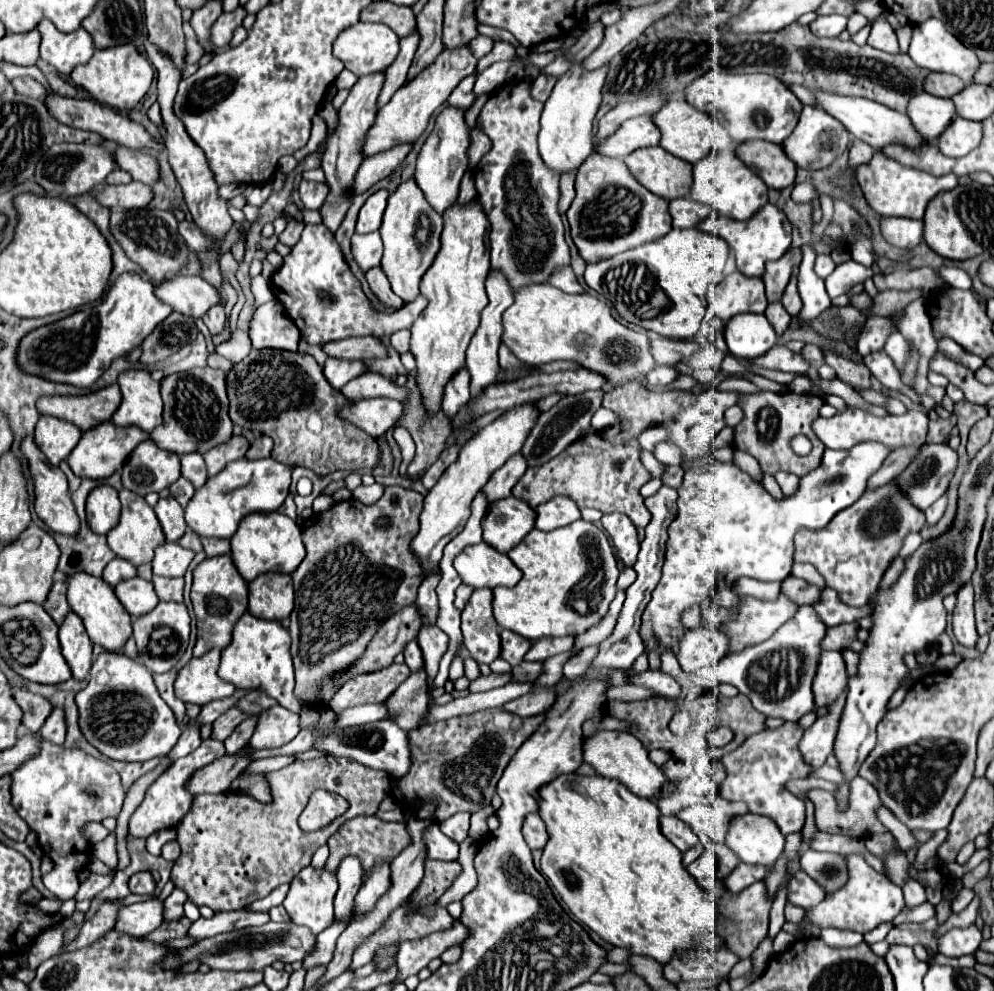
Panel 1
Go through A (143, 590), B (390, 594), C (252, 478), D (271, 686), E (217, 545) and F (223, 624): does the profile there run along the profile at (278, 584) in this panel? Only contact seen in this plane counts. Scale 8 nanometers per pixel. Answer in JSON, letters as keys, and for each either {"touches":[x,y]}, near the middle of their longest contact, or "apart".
{"A":"apart","B":{"touches":[294,594]},"C":"apart","D":{"touches":[261,617]},"E":"apart","F":{"touches":[247,596]}}

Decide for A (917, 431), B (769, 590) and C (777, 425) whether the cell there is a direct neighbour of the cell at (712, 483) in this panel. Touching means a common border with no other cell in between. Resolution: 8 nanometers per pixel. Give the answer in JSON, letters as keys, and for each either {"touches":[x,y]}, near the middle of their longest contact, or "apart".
{"A":{"touches":[861,441]},"B":{"touches":[757,578]},"C":{"touches":[817,467]}}

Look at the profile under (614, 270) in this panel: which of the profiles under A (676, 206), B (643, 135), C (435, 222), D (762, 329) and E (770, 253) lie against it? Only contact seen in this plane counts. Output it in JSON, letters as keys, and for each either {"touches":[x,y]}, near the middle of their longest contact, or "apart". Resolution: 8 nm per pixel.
{"A":{"touches":[683,229]},"B":"apart","C":"apart","D":"apart","E":{"touches":[727,255]}}

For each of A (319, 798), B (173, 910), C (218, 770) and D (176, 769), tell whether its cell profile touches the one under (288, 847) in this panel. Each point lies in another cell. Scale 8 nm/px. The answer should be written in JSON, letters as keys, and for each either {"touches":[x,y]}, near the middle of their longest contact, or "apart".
{"A":{"touches":[331,821]},"B":{"touches":[183,890]},"C":{"touches":[211,793]},"D":{"touches":[188,811]}}

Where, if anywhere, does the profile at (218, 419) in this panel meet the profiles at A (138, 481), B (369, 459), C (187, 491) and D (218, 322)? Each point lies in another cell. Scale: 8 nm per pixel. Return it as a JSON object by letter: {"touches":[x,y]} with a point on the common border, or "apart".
{"A":{"touches":[164,449]},"B":{"touches":[228,399]},"C":"apart","D":"apart"}

